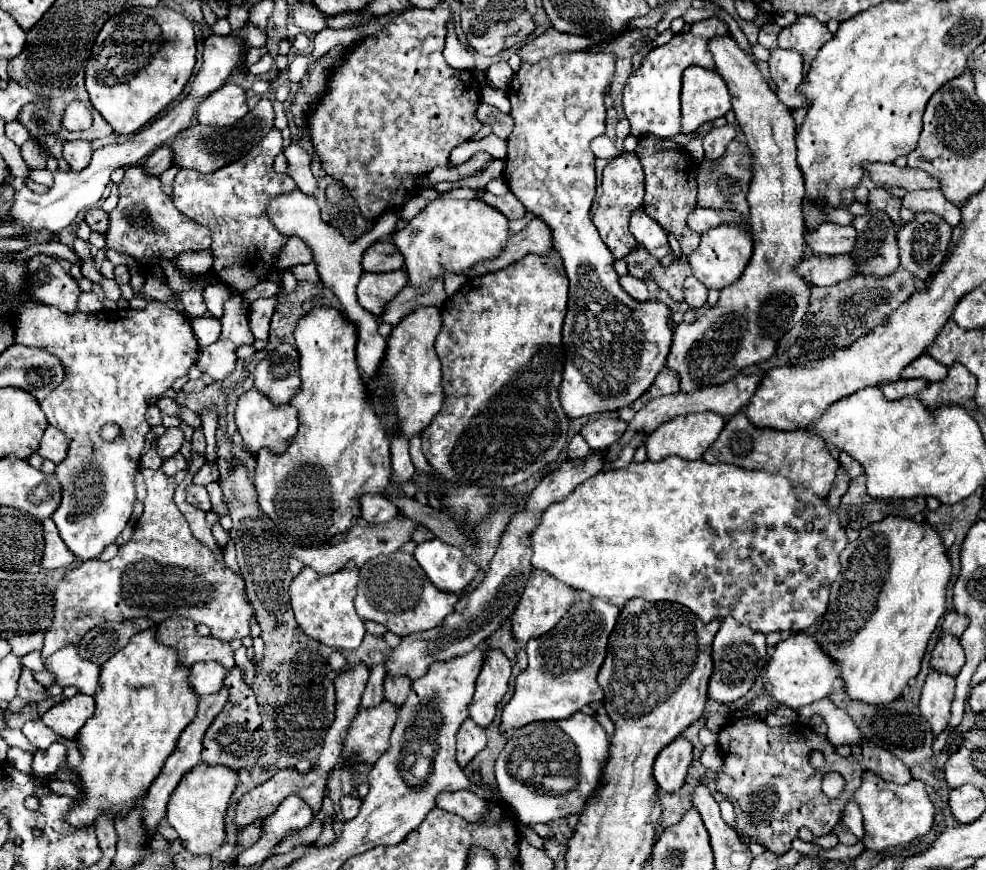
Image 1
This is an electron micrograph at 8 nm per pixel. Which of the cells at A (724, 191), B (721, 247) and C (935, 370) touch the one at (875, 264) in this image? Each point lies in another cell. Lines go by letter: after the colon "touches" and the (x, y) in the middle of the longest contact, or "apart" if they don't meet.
A: apart
B: apart
C: apart

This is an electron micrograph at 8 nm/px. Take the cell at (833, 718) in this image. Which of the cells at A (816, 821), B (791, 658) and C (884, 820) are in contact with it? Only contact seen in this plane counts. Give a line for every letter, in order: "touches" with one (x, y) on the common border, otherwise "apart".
A: touches (829, 743)
B: touches (812, 703)
C: apart

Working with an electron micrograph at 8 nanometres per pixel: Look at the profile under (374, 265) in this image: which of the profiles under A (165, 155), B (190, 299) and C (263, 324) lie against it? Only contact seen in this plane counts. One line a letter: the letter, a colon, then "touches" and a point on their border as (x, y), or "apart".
A: apart
B: apart
C: apart

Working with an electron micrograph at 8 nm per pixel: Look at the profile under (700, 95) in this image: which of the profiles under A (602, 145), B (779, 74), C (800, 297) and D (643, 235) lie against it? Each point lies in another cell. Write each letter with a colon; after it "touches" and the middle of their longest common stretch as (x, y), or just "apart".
A: apart
B: apart
C: touches (726, 86)
D: apart

